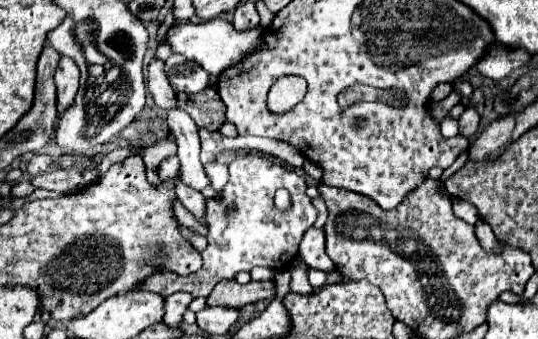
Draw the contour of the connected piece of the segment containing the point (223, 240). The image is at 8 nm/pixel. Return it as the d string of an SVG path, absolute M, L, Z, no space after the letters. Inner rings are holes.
M249 152L229 164L229 182L223 190L221 200L207 200L207 222L209 222L209 246L203 250L203 266L187 276L177 274L153 274L141 282L141 290L151 290L167 298L177 290L185 290L197 296L209 296L221 280L233 280L237 272L251 272L255 266L271 270L287 268L297 256L303 232L313 226L319 212L307 196L307 182L289 166L275 162L261 152ZM277 188L287 188L293 196L293 210L281 214L273 208L273 196Z

